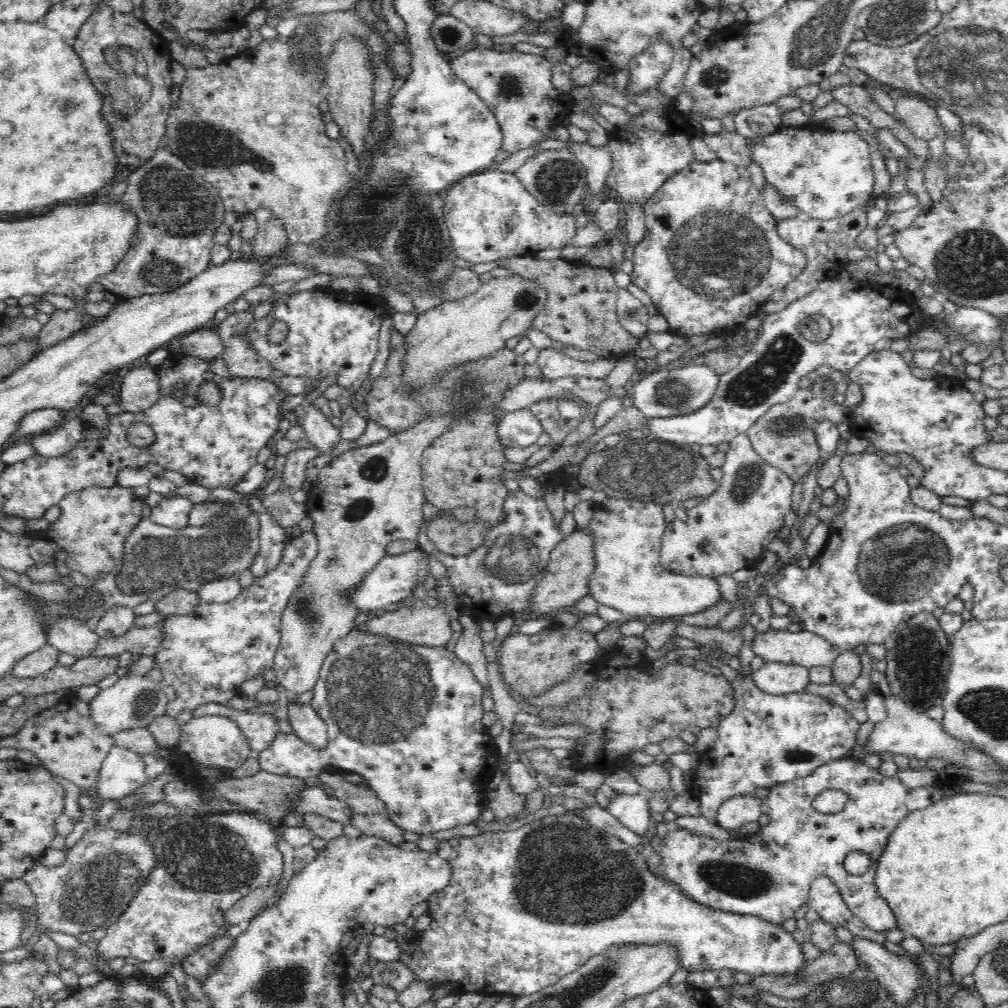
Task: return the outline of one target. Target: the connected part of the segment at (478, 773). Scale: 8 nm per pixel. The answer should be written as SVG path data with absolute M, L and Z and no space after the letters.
M352 630L344 639L338 640L333 650L324 660L320 671L319 680L312 690L314 697L309 706L314 707L321 719L328 725L326 748L317 750L310 744L304 744L302 739L287 735L278 731L267 750L259 755L260 769L262 771L289 776L313 783L318 774L334 774L342 771L361 775L365 784L378 795L382 802L386 803L389 819L406 832L414 834L432 834L438 830L452 830L456 826L468 826L476 822L482 816L482 809L487 805L487 785L492 780L494 773L499 770L499 749L493 737L488 733L488 728L482 723L482 697L487 693L483 685L474 677L469 667L464 665L445 647L426 647L414 644L402 644L400 641L392 641L390 638L364 633L363 630Z

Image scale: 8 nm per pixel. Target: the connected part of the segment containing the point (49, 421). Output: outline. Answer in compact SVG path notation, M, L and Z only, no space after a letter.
M40 408L29 412L20 422L19 428L8 438L8 446L18 443L18 440L27 434L39 435L58 428L64 422L65 414L66 412L59 408Z

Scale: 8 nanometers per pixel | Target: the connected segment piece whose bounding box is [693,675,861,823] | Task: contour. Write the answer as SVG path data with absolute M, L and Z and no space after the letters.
M751 675L746 676L746 678L738 676L731 682L731 686L734 689L735 707L728 716L725 716L718 723L718 726L716 727L719 734L718 740L716 741L716 744L713 744L712 748L699 755L699 766L694 772L693 792L696 793L697 798L700 799L700 811L702 811L703 818L708 819L710 822L716 823L718 809L724 801L728 800L728 798L732 798L732 796L740 796L740 794L749 794L750 792L754 792L756 788L770 789L772 786L776 786L776 784L784 784L792 782L792 780L810 776L816 768L828 764L828 762L846 758L848 752L856 746L856 739L861 724L858 723L858 721L856 721L846 709L842 706L838 706L832 702L832 700L829 702L827 698L816 696L816 694L808 694L808 692L794 692L784 695L767 694L760 690L760 688L756 687Z

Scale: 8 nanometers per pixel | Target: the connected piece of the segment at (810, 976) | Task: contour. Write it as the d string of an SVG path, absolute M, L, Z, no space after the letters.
M836 940L830 948L821 952L821 955L811 963L804 965L795 975L760 975L753 976L750 984L754 985L757 989L770 992L776 996L781 996L786 999L801 999L808 996L818 984L824 984L828 980L836 980L836 978L847 978L858 970L858 957L851 948L851 945L845 942Z

